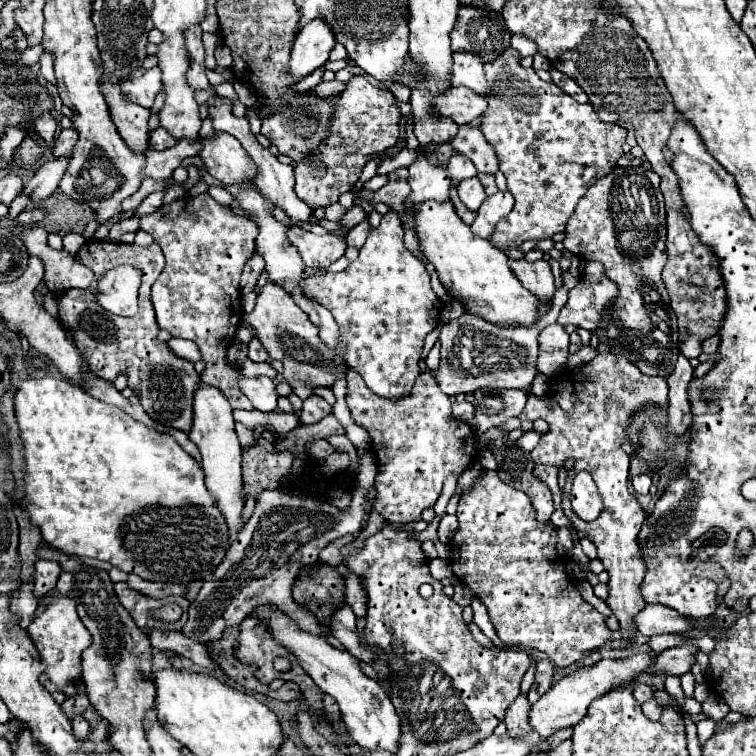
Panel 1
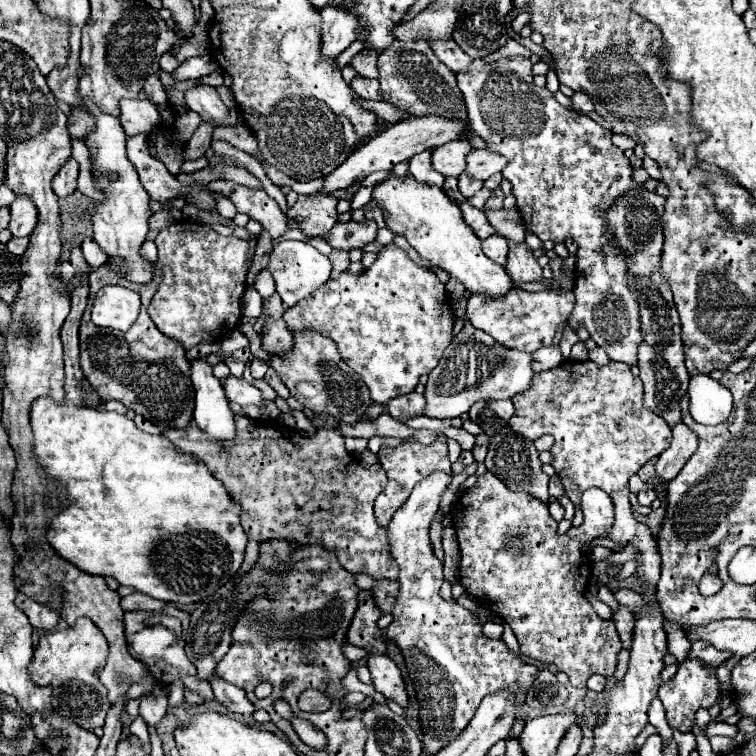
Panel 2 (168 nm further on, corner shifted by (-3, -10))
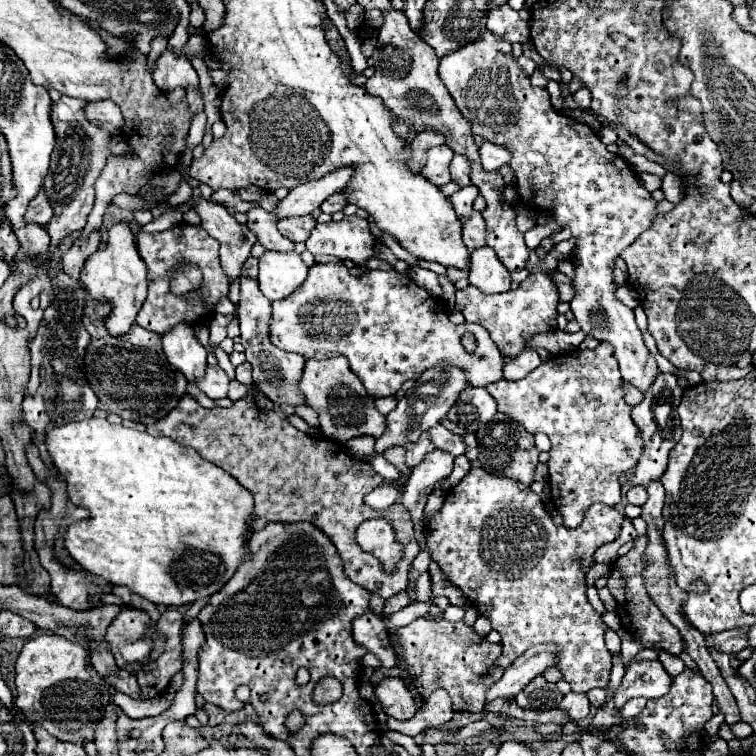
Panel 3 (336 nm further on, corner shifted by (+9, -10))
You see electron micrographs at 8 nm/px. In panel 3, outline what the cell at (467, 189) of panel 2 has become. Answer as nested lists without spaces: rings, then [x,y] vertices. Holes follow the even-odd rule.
[[[454,156],[450,164],[450,176],[452,176],[452,182],[456,182],[458,186],[470,184],[470,164],[468,160],[464,160],[464,156]]]

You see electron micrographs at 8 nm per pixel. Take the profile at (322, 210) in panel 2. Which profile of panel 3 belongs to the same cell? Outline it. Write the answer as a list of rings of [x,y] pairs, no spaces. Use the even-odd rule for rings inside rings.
[[[306,214],[306,216],[290,216],[290,218],[278,220],[280,234],[290,238],[292,242],[306,242],[314,226],[316,226],[316,220],[310,214]]]

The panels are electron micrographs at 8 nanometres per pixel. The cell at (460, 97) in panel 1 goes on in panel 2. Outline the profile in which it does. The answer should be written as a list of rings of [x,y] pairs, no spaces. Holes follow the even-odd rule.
[[[422,116],[422,118],[408,118],[396,126],[390,126],[388,130],[380,132],[378,136],[374,136],[372,140],[368,140],[366,144],[362,144],[356,152],[352,152],[348,156],[348,160],[338,166],[332,174],[328,174],[324,178],[324,186],[316,192],[316,194],[332,194],[336,190],[346,190],[348,186],[362,182],[368,174],[376,172],[376,170],[390,170],[394,168],[398,162],[408,160],[410,156],[428,150],[428,148],[436,148],[440,144],[446,144],[450,140],[456,140],[462,136],[466,128],[466,122],[462,120],[448,120],[448,118],[440,118],[440,116]]]

